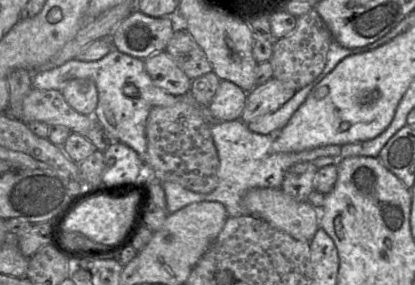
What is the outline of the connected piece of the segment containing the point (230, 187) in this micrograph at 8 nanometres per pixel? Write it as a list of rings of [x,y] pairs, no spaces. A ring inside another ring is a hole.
[[[240,119],[213,124],[211,135],[219,159],[217,187],[212,192],[203,194],[188,190],[176,182],[162,182],[161,187],[170,214],[192,203],[210,201],[221,203],[229,218],[249,215],[243,205],[243,197],[248,190],[280,188],[286,171],[292,165],[310,162],[317,157],[339,157],[341,151],[339,145],[328,145],[295,153],[276,152],[272,147],[273,135],[256,134],[250,131]]]

